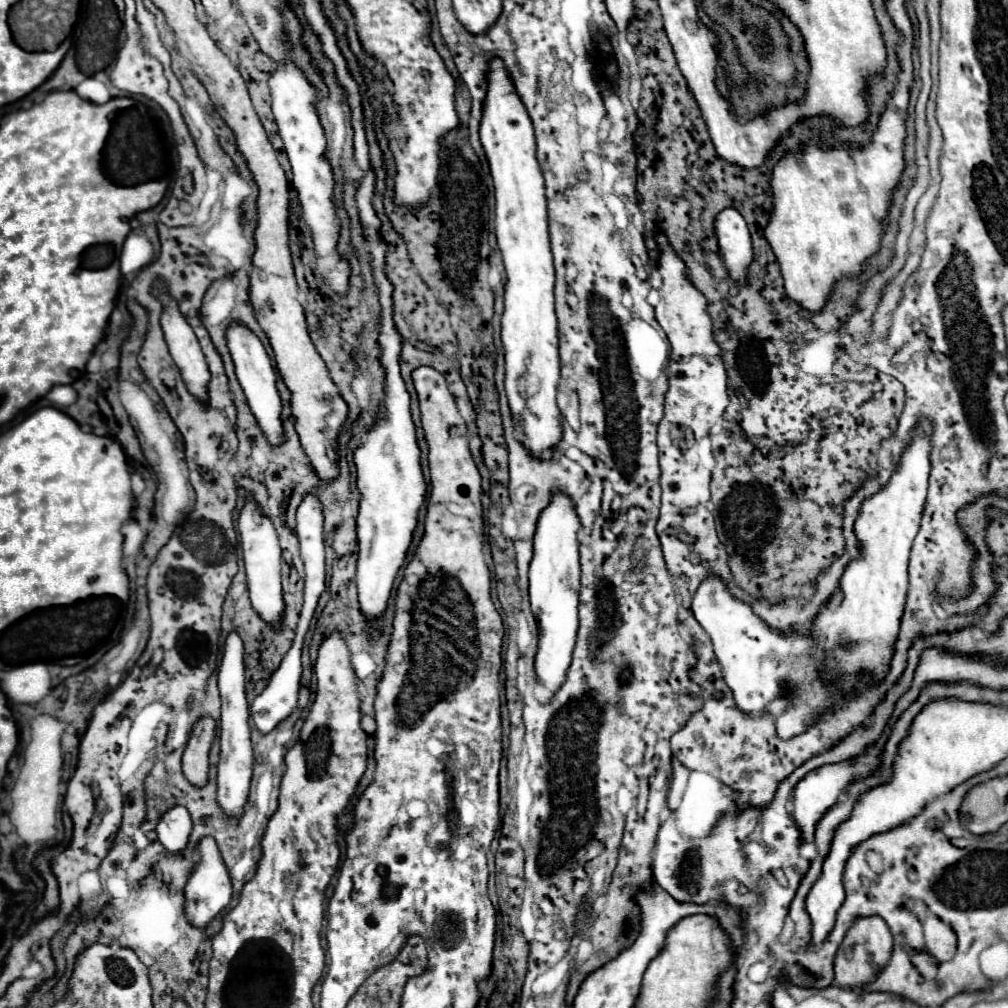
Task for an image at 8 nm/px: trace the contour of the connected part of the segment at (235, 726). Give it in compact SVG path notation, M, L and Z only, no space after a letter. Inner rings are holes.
M231 631L225 639L223 659L217 671L219 693L221 693L221 759L219 759L219 775L217 775L217 803L223 807L227 815L241 817L243 805L249 795L249 781L253 769L253 749L249 739L249 705L245 699L245 665L243 665L243 641L237 631Z

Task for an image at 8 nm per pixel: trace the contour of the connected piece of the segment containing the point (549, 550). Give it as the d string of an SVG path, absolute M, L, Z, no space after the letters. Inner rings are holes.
M553 489L549 505L541 511L533 541L533 559L529 567L529 597L531 611L539 625L539 651L535 657L535 671L541 685L551 693L565 681L565 671L571 663L571 653L577 637L577 605L579 605L579 539L581 521L575 509L575 501Z

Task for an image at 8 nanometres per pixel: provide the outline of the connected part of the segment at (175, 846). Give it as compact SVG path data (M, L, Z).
M175 805L165 811L157 821L157 837L161 845L171 851L179 853L185 849L189 833L191 833L191 817L183 805Z

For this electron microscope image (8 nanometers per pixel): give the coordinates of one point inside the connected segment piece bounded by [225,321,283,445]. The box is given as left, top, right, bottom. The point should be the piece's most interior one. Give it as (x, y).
(253, 367)

